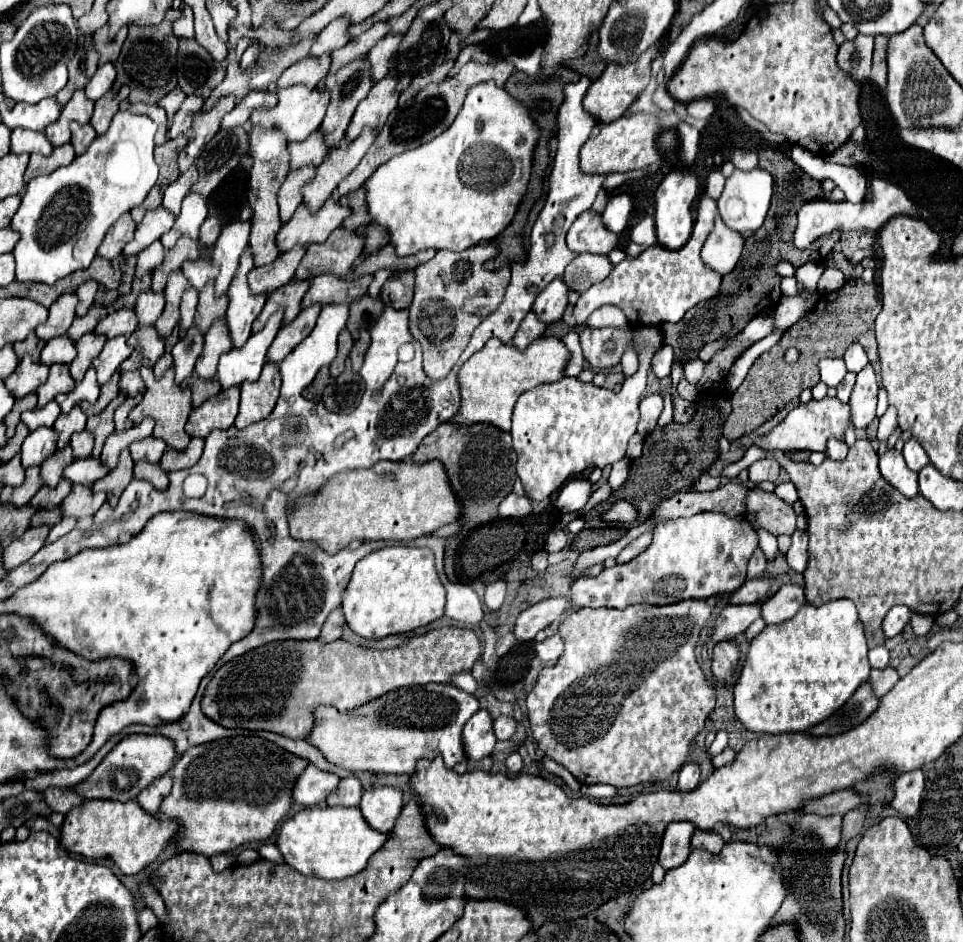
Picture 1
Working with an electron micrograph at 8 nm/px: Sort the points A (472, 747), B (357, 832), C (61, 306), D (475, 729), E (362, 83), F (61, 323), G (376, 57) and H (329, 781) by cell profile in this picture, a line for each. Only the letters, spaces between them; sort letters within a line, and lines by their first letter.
A D
B
C F
E
G
H

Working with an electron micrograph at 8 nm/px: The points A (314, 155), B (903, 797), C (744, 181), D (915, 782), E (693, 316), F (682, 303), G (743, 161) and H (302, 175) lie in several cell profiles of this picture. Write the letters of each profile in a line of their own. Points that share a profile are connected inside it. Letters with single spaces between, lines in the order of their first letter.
A
B D
C
E
F
G
H

